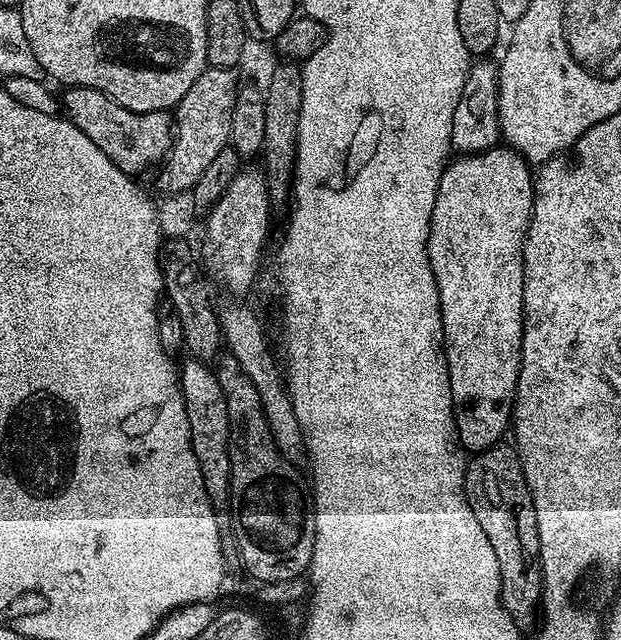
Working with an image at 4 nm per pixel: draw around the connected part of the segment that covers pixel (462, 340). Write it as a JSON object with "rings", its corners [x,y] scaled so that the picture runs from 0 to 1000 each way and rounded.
{"rings":[[[800,228],[786,231],[779,238],[736,242],[717,261],[705,291],[705,309],[699,309],[699,328],[689,361],[689,402],[709,467],[709,489],[715,511],[712,548],[721,567],[728,642],[734,647],[734,686],[739,688],[742,700],[760,709],[781,706],[786,700],[807,692],[813,686],[812,675],[815,681],[824,661],[824,634],[831,630],[831,598],[837,583],[837,548],[841,547],[841,522],[844,520],[844,373],[850,364],[850,348],[857,339],[858,298],[860,269],[850,252],[824,231]]]}

